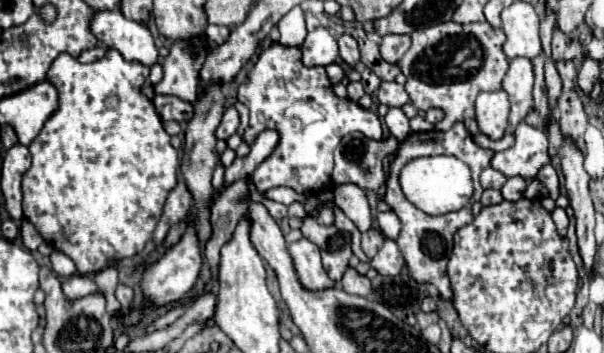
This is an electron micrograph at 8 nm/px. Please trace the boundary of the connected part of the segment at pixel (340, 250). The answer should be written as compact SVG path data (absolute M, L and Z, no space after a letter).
M292 202L288 206L288 216L298 216L304 220L302 224L302 234L310 242L314 242L320 252L322 252L322 266L326 274L334 280L340 282L344 270L348 268L348 260L352 256L350 250L350 234L342 234L336 226L322 226L314 224L314 218L310 218L304 210L302 202Z

